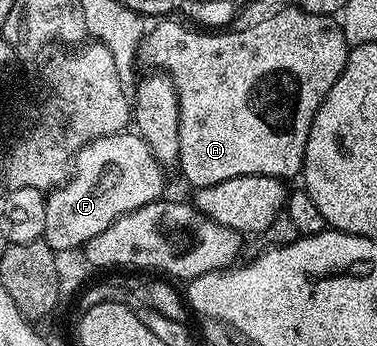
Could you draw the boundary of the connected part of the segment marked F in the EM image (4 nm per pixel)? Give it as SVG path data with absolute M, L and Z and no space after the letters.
M130 130L87 143L75 156L67 182L46 196L48 246L55 252L82 248L97 233L109 229L113 221L125 217L125 213L156 202L164 194L163 175L164 168L159 166L147 142Z

